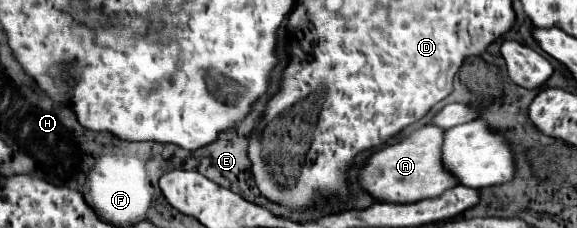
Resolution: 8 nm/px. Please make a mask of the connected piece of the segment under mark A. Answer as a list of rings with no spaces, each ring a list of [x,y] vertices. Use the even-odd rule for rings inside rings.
[[[429,124],[419,128],[411,136],[385,146],[377,154],[373,154],[365,164],[361,172],[361,184],[375,198],[399,204],[411,204],[425,198],[441,196],[445,190],[459,184],[453,174],[447,174],[447,170],[443,170],[443,134],[445,130],[439,130],[439,126]]]

